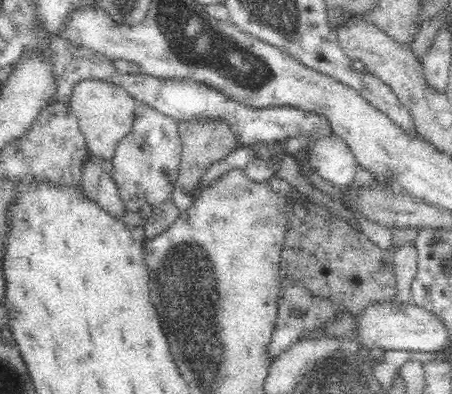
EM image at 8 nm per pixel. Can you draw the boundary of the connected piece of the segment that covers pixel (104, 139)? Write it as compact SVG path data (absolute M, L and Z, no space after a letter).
M84 80L73 87L68 102L72 113L79 121L92 155L101 161L111 162L116 145L132 129L137 100L119 85L102 80Z

